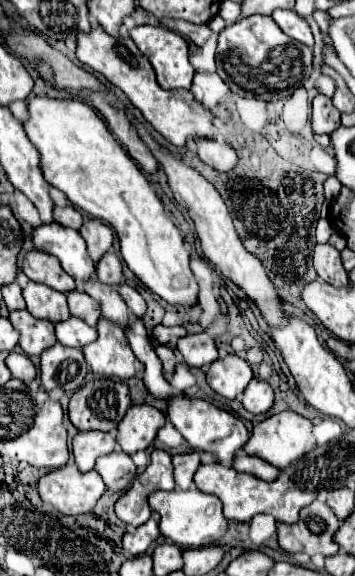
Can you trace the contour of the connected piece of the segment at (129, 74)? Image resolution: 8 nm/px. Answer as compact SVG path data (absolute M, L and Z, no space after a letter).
M100 26L92 28L90 34L78 34L78 50L76 56L82 64L90 66L94 72L102 74L108 82L120 88L134 108L142 112L142 116L152 124L152 128L162 134L170 144L184 148L190 140L198 138L214 138L212 120L214 114L204 108L190 90L164 90L156 82L156 74L148 58L138 50L138 46L130 38L110 38Z

